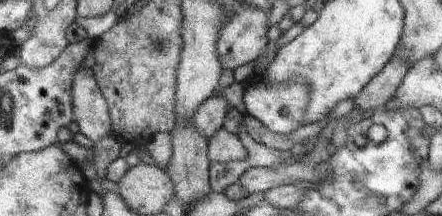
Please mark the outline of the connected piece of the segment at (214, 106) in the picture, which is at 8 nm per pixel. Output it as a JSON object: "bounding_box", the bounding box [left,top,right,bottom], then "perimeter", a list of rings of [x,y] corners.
{"bounding_box":[192,87,231,141],"perimeter":[[[218,87],[214,94],[198,107],[192,119],[196,132],[208,141],[222,129],[225,117],[231,109],[221,90]]]}

